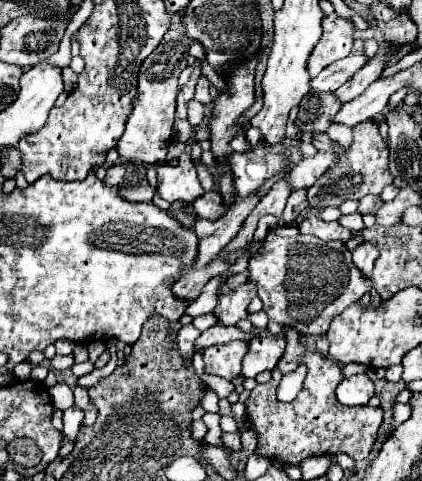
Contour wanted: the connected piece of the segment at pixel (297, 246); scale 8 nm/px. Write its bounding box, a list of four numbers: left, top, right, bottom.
[248,233,372,337]

